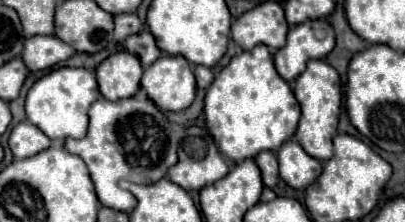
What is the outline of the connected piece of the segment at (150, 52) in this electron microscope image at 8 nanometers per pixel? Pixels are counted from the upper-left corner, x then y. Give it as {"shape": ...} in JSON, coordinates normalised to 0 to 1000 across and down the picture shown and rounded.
{"shape":[[[348,140],[348,149],[338,149],[338,158],[314,167],[314,176],[309,176],[309,221],[314,221],[319,239],[338,248],[353,302],[373,293],[373,284],[398,248],[398,230],[393,230],[393,212],[388,212],[388,194],[383,194],[383,167],[378,167],[368,140]]]}

